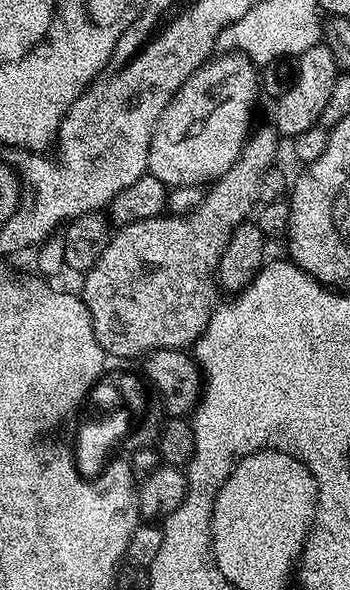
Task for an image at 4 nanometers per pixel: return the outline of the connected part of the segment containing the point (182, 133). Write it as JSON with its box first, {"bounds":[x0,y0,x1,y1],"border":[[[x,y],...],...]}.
{"bounds":[147,53,259,189],"border":[[[245,53],[219,55],[191,73],[170,96],[153,130],[147,171],[170,189],[200,188],[201,183],[209,185],[220,179],[241,158],[241,147],[250,134],[249,118],[259,96],[254,60]]]}

